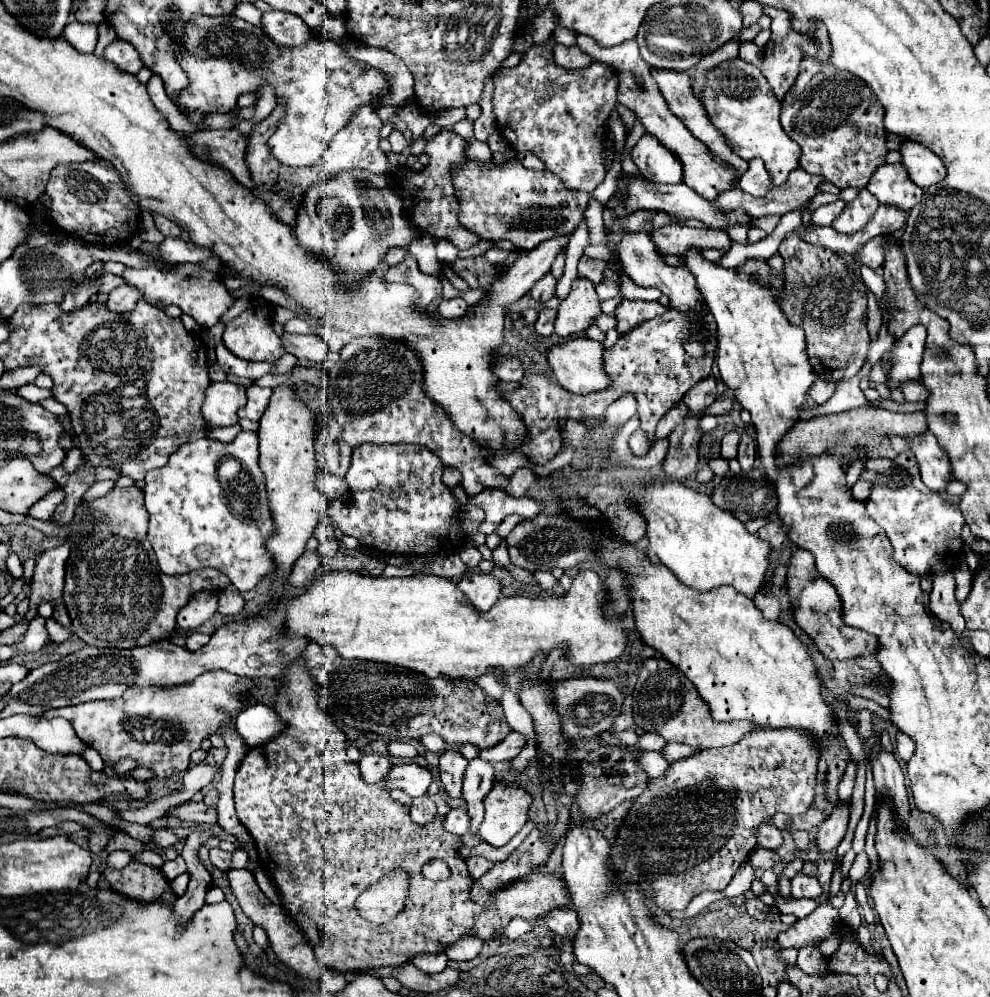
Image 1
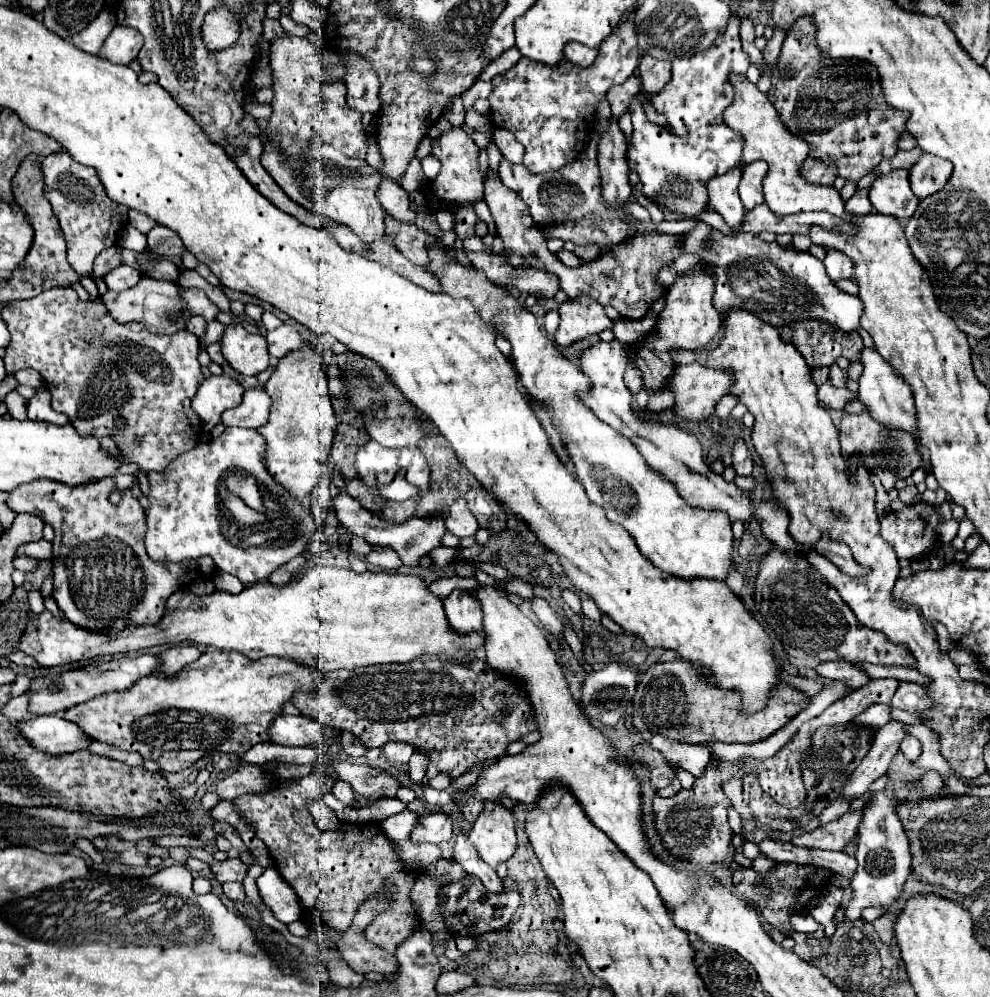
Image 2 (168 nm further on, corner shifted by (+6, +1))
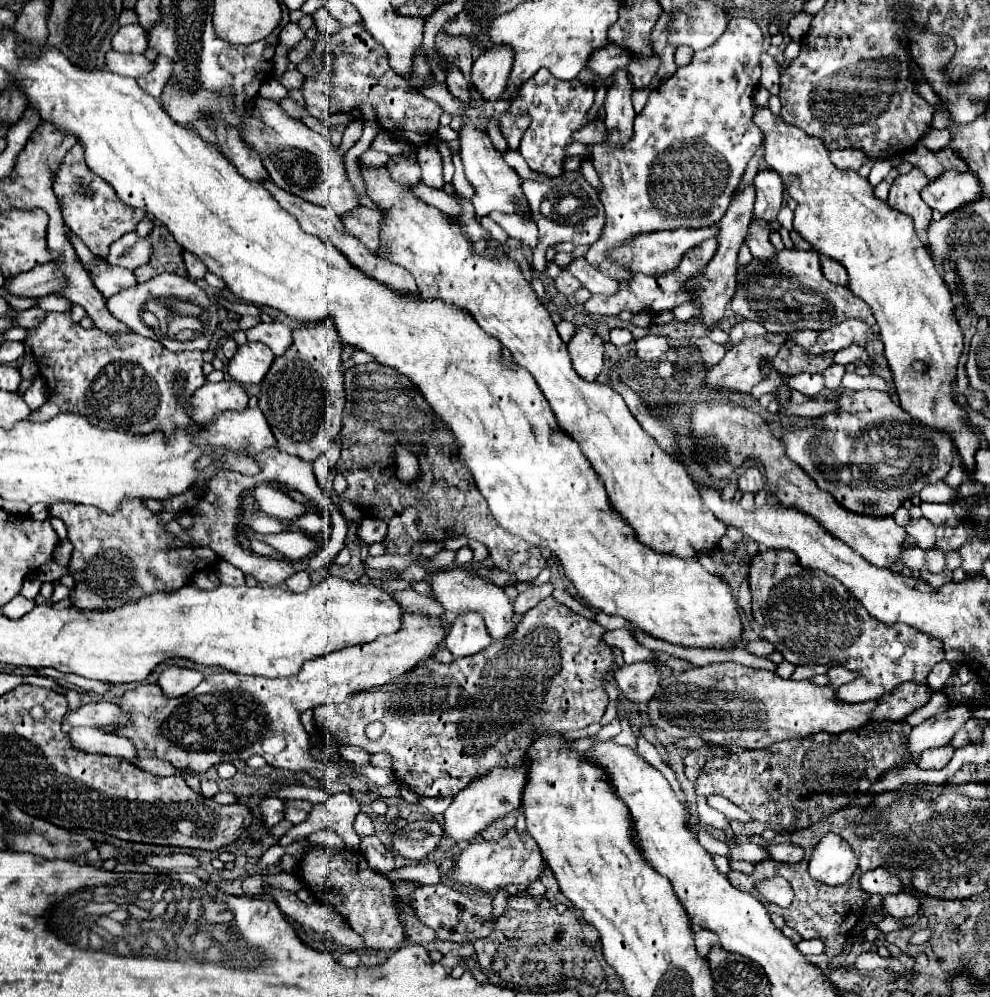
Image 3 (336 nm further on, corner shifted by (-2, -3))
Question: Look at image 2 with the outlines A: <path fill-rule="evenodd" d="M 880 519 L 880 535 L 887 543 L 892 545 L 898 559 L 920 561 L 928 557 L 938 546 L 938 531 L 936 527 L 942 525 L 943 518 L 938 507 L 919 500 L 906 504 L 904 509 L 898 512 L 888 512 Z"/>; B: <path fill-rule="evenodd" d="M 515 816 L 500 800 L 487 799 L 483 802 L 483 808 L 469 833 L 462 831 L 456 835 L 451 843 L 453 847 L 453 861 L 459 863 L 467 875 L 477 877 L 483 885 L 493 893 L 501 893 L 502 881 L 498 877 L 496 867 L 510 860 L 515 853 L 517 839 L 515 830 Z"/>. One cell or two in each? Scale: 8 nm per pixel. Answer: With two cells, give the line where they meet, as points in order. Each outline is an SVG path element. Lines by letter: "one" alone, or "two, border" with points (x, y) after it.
A: one
B: two, border (469, 833), (468, 839), (476, 848), (479, 856), (495, 869)

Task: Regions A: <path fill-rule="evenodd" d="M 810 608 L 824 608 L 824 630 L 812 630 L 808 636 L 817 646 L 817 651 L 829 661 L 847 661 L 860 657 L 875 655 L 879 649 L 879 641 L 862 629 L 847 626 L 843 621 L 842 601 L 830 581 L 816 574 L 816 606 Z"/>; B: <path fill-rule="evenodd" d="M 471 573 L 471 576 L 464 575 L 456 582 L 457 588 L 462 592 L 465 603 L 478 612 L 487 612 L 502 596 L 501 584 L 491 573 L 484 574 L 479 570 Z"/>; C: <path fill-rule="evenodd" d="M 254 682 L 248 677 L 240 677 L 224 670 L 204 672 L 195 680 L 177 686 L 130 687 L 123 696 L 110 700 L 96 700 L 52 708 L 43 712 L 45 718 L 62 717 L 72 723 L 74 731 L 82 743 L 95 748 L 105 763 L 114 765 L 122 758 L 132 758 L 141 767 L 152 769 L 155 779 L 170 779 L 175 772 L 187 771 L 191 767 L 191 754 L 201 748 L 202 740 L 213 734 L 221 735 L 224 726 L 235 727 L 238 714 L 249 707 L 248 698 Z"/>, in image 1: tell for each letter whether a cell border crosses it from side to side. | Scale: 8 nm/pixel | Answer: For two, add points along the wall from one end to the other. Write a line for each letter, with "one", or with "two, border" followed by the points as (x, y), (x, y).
A: one
B: one
C: one

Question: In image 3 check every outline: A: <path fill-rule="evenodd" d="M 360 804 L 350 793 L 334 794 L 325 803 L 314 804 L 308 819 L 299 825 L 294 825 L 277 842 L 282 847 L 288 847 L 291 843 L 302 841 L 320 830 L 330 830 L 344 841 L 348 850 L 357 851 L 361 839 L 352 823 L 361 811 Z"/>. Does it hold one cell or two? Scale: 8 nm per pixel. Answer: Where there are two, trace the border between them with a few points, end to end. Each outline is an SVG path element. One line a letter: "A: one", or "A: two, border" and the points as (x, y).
A: one

